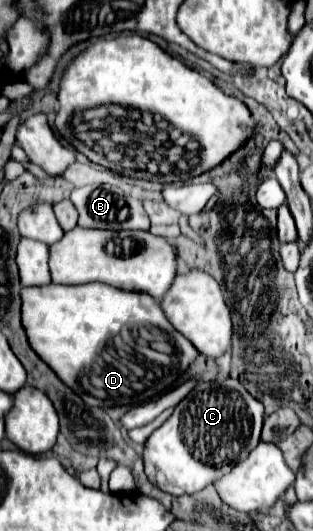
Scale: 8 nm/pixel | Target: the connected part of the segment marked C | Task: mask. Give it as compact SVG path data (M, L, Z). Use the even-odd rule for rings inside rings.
M212 380L196 384L176 406L174 414L150 434L144 448L146 476L160 490L182 496L196 494L228 474L238 456L242 460L258 446L264 406L238 380Z

